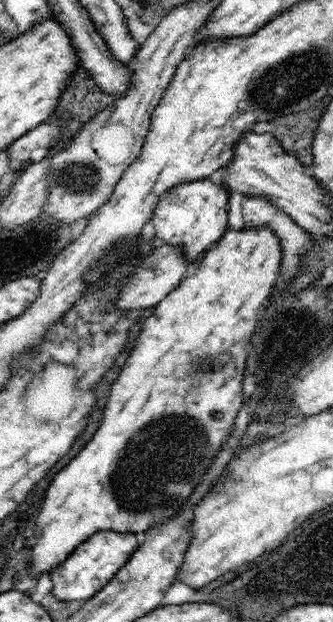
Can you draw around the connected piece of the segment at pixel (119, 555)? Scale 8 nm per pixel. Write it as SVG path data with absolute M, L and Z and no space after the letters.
M99 530L82 542L57 568L50 571L53 594L57 600L88 600L99 592L117 571L131 558L138 547L135 533L119 533L113 530Z

